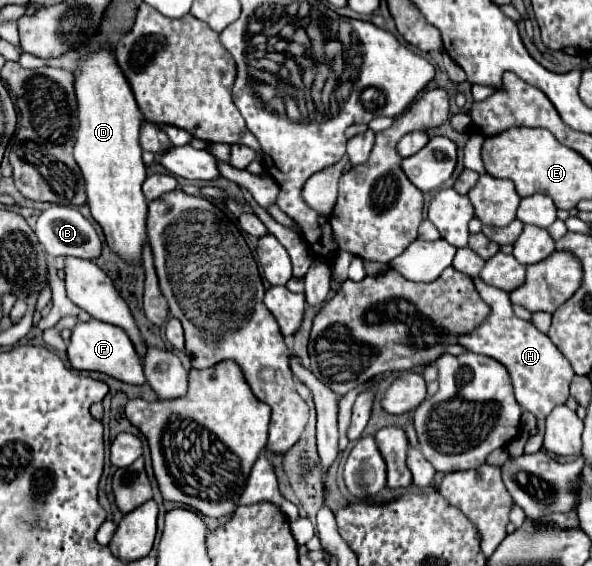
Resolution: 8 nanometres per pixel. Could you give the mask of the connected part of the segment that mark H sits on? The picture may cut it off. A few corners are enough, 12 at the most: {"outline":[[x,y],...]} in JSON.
{"outline":[[474,279],[488,319],[458,343],[500,361],[516,401],[544,421],[568,399],[572,365],[512,313],[508,293]]}

